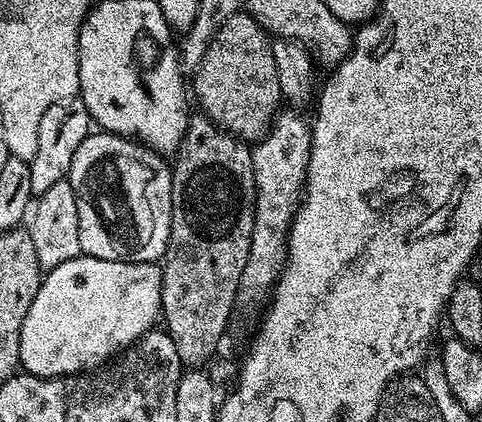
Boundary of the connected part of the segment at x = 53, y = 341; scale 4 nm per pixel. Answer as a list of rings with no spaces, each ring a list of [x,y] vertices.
[[[86,257],[65,261],[65,265],[52,267],[42,276],[37,293],[29,305],[29,313],[23,319],[23,327],[19,330],[19,362],[22,370],[28,375],[53,379],[98,368],[152,330],[160,318],[162,306],[163,273],[154,262],[114,263]]]

